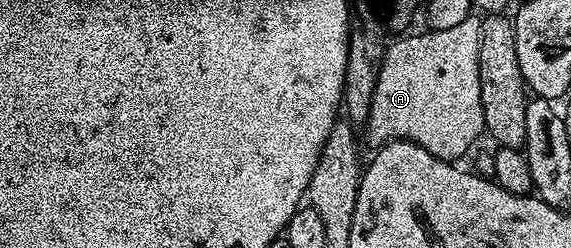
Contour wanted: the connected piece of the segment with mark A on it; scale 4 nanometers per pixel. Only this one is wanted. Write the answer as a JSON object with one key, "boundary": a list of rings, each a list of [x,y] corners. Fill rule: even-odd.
{"boundary":[[[470,17],[451,29],[427,29],[423,33],[404,34],[384,51],[377,89],[373,89],[373,105],[365,124],[367,139],[374,145],[396,141],[417,143],[421,149],[433,153],[438,159],[459,161],[470,149],[471,142],[485,131],[479,80],[479,19]]]}

